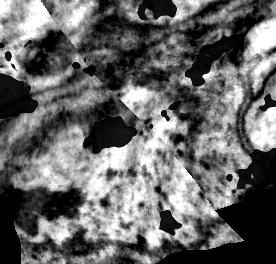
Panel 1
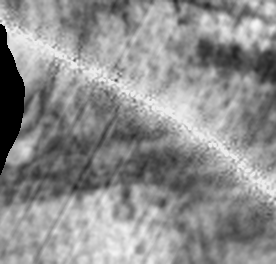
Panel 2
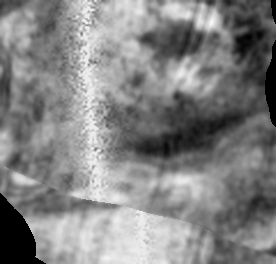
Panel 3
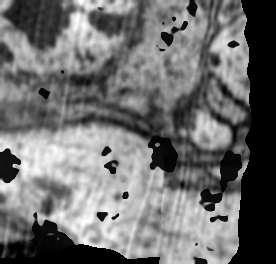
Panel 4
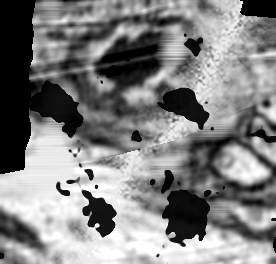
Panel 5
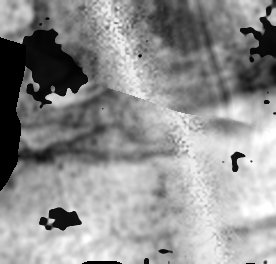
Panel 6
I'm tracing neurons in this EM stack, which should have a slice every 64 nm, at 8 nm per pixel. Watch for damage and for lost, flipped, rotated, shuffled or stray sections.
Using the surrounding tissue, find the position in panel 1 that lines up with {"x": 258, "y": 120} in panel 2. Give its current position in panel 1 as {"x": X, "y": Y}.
{"x": 32, "y": 150}

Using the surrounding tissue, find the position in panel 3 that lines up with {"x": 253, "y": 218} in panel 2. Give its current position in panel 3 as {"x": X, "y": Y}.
{"x": 219, "y": 198}

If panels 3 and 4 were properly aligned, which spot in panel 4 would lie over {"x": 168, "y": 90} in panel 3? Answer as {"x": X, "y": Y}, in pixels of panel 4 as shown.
{"x": 42, "y": 66}

